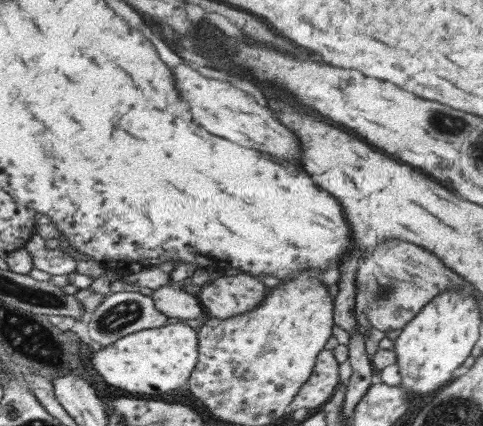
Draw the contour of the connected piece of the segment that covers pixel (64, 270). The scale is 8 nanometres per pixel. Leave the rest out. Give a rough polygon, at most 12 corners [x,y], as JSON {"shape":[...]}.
{"shape":[[34,235],[23,246],[32,268],[50,275],[74,272],[76,260],[48,249]]}

